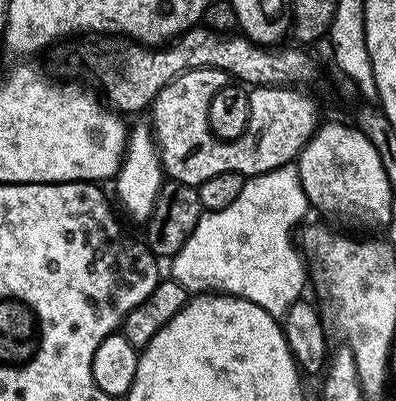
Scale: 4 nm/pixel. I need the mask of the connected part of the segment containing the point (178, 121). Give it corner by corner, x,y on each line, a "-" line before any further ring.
219,68
188,70
172,78
172,82
168,82
168,86
164,86
160,94
156,94
153,104
148,109
150,115
148,124
153,131
154,142
158,146
162,171
169,179
197,186
208,178
213,178
215,174
235,172
244,177
254,176
254,168
258,168
258,148
254,148
254,128
246,128
245,134
235,140
219,140
208,122
208,106
212,106
212,98
216,98
216,94
221,88
226,87
227,83
227,73
221,72

